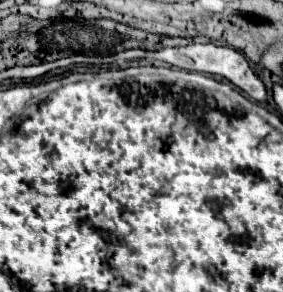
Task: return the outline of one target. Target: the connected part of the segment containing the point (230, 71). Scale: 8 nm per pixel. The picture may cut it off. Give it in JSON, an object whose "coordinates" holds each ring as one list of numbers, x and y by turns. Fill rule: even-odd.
{"coordinates":[[190,44,190,46,180,46,180,48,164,48,158,52,146,52,146,50,130,50,130,60,136,58,154,58,154,60,162,60,168,62,180,70,188,70,188,72,204,72,204,74,218,74,226,80,230,80,234,86,238,86,240,90,244,90,252,100,256,102,264,102,266,100,266,88,262,84,262,80,254,74,254,70,248,66,246,58,226,46,214,46,214,44]]}

